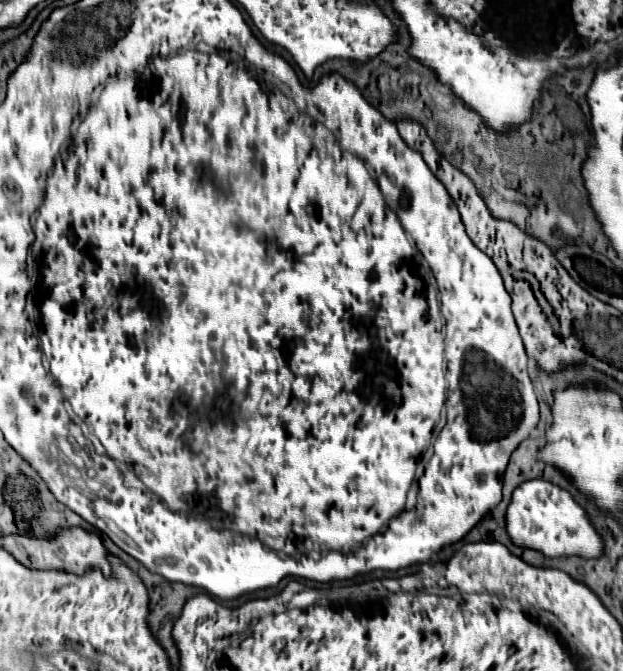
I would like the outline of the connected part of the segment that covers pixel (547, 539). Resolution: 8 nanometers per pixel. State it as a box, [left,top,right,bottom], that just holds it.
[507,480,603,558]

